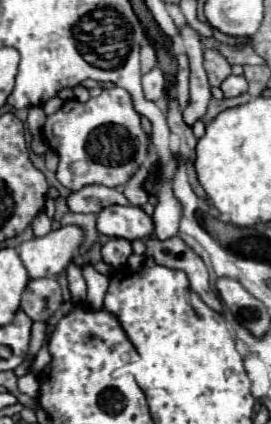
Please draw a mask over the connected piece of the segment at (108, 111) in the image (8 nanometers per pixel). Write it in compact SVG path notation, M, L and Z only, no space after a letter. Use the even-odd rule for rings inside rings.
M104 88L100 96L90 98L88 102L78 102L78 100L68 100L64 106L54 112L52 116L46 118L44 124L44 136L48 144L56 150L60 164L58 164L58 180L72 192L90 186L90 184L102 184L102 186L124 186L134 172L140 168L140 164L146 158L146 148L148 148L148 134L140 130L140 114L134 110L132 98L124 88Z

